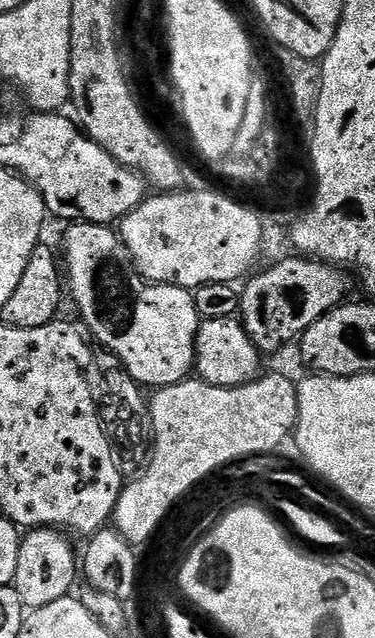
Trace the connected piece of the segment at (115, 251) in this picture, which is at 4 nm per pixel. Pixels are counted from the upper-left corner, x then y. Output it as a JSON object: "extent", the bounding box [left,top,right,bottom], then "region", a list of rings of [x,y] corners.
{"extent":[62,221,202,390],"region":[[[81,221],[67,227],[69,229],[64,233],[64,257],[62,253],[66,289],[72,292],[72,301],[84,320],[83,328],[90,337],[92,332],[91,340],[97,346],[105,345],[103,348],[120,361],[123,369],[141,387],[152,385],[153,390],[158,390],[185,380],[193,372],[196,363],[196,336],[202,320],[196,309],[195,296],[177,285],[157,285],[145,281],[136,272],[128,248],[111,224],[96,225],[90,221]]]}

